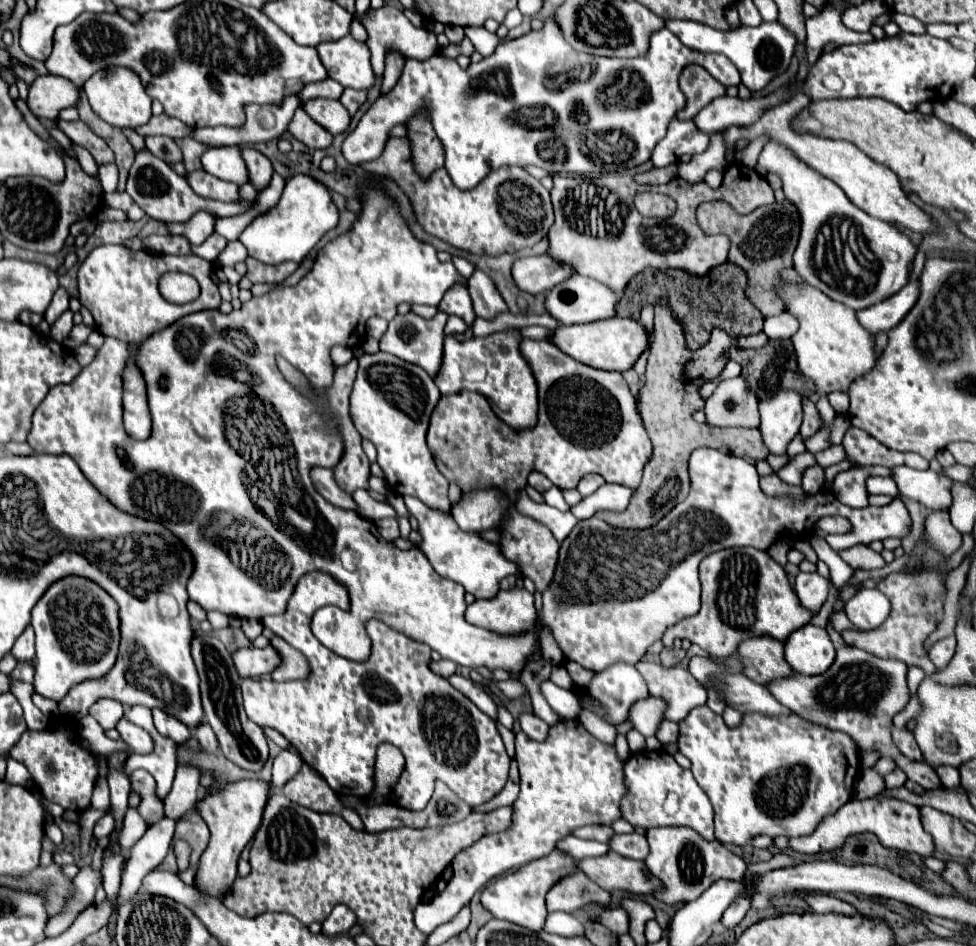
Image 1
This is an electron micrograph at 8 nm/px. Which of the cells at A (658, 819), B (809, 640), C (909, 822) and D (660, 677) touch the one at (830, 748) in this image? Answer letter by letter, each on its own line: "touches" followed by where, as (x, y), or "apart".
A: touches (708, 799)
B: apart
C: touches (825, 817)
D: touches (690, 711)

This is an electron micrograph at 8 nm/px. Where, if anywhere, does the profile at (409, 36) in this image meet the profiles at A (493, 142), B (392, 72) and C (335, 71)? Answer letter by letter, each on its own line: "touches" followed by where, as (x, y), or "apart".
A: touches (422, 59)
B: touches (386, 58)
C: touches (370, 60)

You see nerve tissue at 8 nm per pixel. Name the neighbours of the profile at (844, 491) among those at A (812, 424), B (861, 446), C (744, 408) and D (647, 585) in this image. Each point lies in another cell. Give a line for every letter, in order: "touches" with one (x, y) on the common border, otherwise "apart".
A: apart
B: touches (871, 465)
C: apart
D: touches (837, 497)

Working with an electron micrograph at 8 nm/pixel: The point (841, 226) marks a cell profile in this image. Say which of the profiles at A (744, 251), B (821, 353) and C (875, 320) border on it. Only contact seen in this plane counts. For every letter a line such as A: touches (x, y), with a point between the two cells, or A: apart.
A: touches (799, 228)
B: touches (822, 291)
C: touches (883, 299)

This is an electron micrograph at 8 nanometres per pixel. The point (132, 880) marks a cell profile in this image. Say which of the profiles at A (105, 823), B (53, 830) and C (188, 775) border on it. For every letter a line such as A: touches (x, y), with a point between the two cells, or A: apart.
A: apart
B: apart
C: touches (170, 818)

